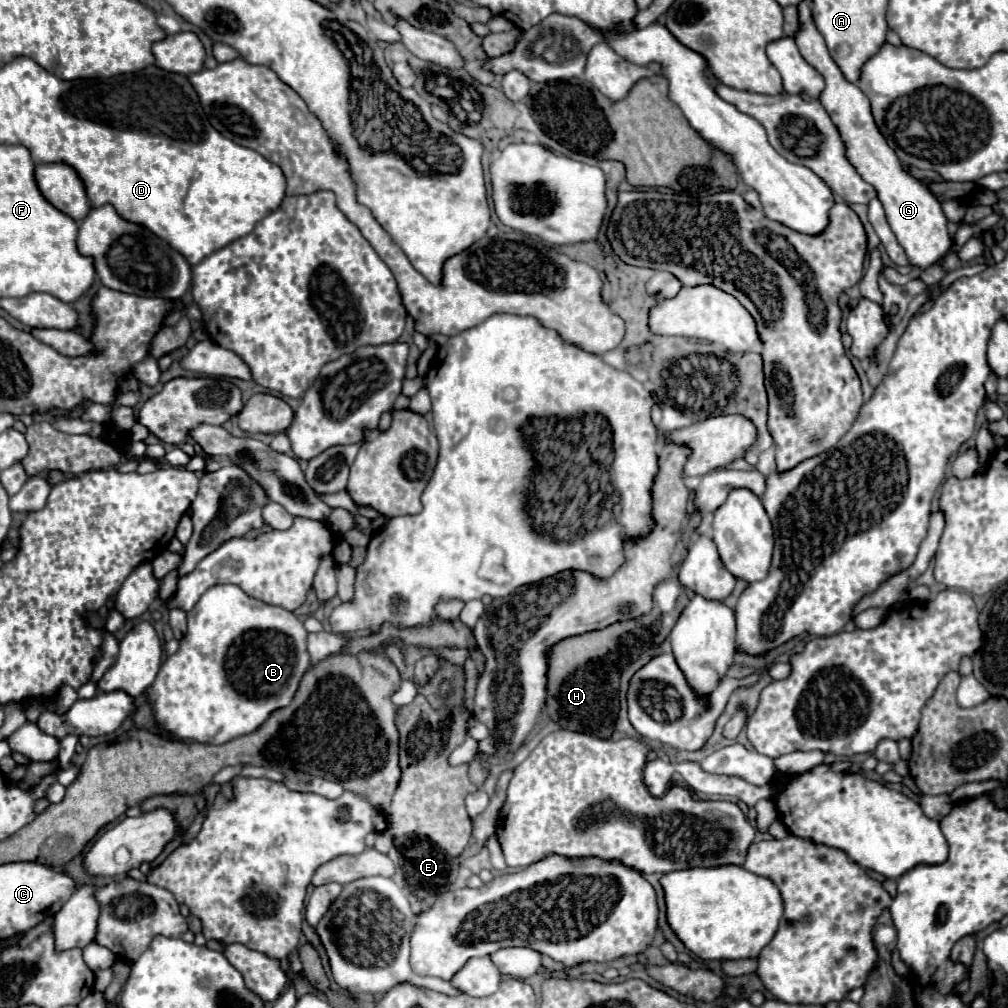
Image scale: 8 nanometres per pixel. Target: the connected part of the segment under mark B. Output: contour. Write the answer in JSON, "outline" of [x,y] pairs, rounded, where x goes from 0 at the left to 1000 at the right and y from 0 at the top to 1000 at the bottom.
{"outline":[[[213,580],[199,590],[186,608],[186,614],[188,622],[186,630],[180,634],[178,646],[164,654],[154,676],[144,686],[152,713],[160,725],[166,725],[180,735],[189,733],[221,739],[255,725],[265,715],[265,709],[289,697],[297,674],[307,664],[305,626],[289,606],[251,594],[235,580]]]}

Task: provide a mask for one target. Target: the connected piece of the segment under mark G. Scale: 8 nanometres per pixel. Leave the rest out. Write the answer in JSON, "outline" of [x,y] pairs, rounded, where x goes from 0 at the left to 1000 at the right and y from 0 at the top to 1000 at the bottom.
{"outline":[[[797,1],[793,5],[793,21],[795,21],[795,29],[789,39],[793,53],[818,78],[818,88],[816,88],[813,100],[818,106],[818,110],[822,112],[824,120],[830,124],[830,128],[840,144],[842,160],[852,170],[852,174],[870,188],[870,195],[878,205],[884,229],[888,231],[892,243],[896,245],[902,263],[908,263],[914,269],[922,267],[924,263],[934,259],[945,243],[941,229],[939,229],[939,215],[936,213],[934,201],[920,189],[920,186],[916,186],[908,176],[904,176],[902,172],[896,170],[894,160],[890,158],[888,150],[880,144],[880,140],[876,138],[876,134],[872,132],[872,128],[866,120],[862,98],[856,94],[856,90],[852,90],[852,86],[848,82],[838,78],[838,74],[834,72],[830,63],[824,59],[814,33],[805,23],[807,19],[805,19],[805,9],[803,9],[801,1]]]}

